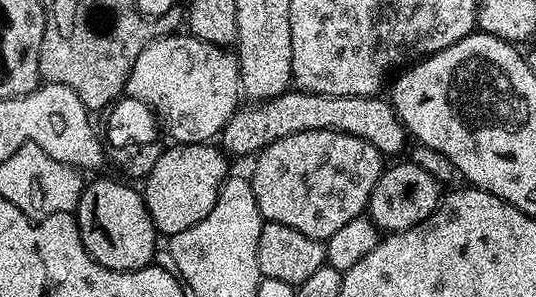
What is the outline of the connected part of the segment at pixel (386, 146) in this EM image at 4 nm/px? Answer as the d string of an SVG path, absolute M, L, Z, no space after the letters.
M289 89L283 91L278 97L253 102L252 107L241 106L230 117L230 121L225 125L222 132L222 147L229 156L249 155L255 156L264 147L270 145L279 138L289 137L291 134L302 133L303 130L334 130L344 134L352 134L361 138L362 141L374 145L381 155L389 157L396 155L404 147L404 142L409 142L410 136L404 129L404 123L398 113L392 108L391 102L387 98L367 95L366 97L338 97L337 95L311 95L308 91L299 89Z

